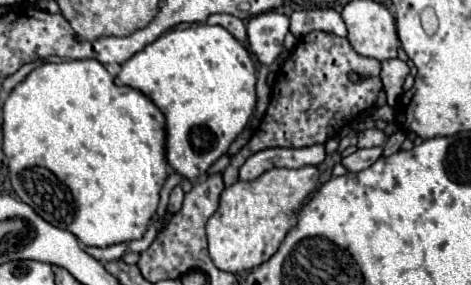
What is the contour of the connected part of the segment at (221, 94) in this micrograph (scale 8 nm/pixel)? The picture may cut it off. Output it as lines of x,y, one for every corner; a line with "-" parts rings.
210,24
162,34
122,64
116,84
140,90
158,106
166,118
166,162
190,182
196,182
222,154
228,152
236,136
248,126
256,106
256,68
248,50
222,26

